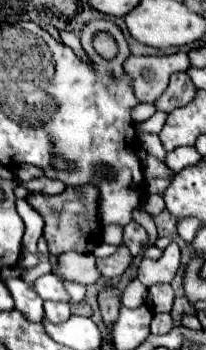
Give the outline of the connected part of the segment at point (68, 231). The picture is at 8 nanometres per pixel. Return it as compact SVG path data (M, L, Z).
M93 184L77 186L77 188L67 188L63 194L49 196L49 194L39 194L33 192L27 202L43 216L45 220L45 230L43 236L49 244L49 252L59 256L71 250L77 252L93 252L97 244L101 242L101 222L99 222L99 190Z

